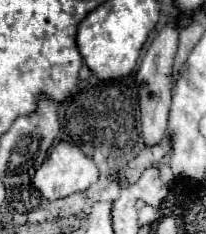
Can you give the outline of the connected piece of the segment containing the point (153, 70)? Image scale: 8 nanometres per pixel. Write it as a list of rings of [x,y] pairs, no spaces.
[[[175,23],[167,25],[149,45],[143,63],[135,75],[137,87],[139,87],[139,103],[141,103],[141,125],[143,125],[143,139],[145,145],[155,145],[161,141],[165,129],[167,129],[167,115],[169,115],[169,105],[171,105],[171,69],[173,69],[173,59],[177,53],[177,41],[179,41],[179,31],[175,29]]]

